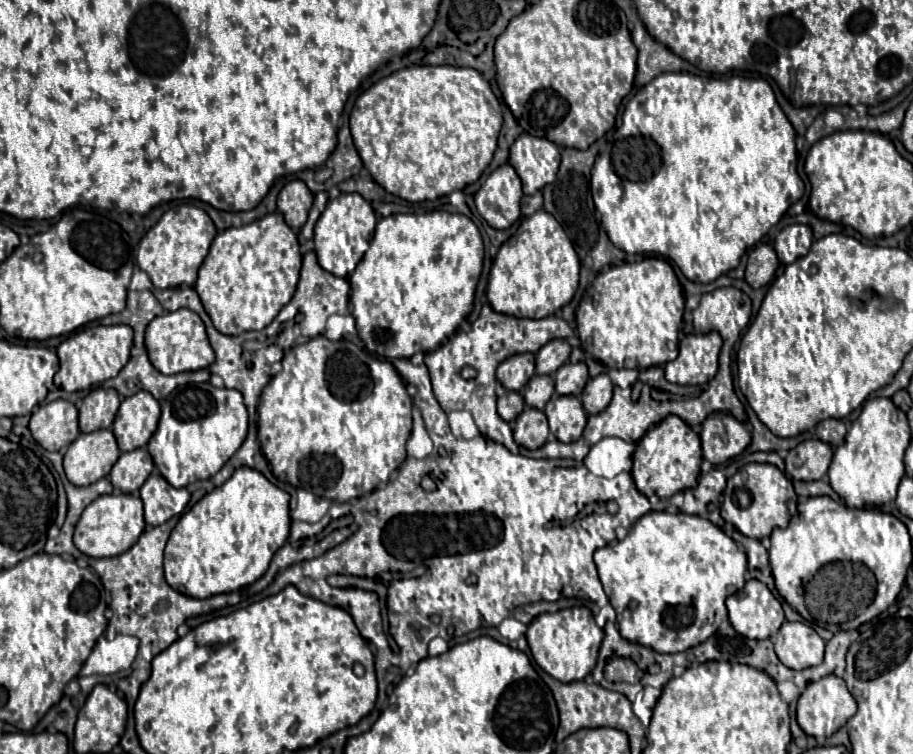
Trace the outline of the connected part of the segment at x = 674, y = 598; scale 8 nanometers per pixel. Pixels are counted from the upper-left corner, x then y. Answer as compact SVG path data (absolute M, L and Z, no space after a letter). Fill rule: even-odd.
M650 512L650 514L644 514L628 530L628 536L624 540L614 540L614 542L606 544L604 548L596 550L594 552L594 562L596 562L598 576L600 576L600 582L604 586L604 592L606 592L610 604L614 606L614 610L618 614L618 630L620 630L620 634L626 640L630 640L630 642L636 642L636 644L642 644L642 646L650 646L650 648L654 648L658 652L684 652L684 650L694 648L694 646L702 644L704 640L708 640L718 630L720 622L728 618L728 610L724 606L724 600L730 594L738 592L744 586L744 582L746 582L746 578L744 578L746 576L746 554L736 546L736 542L730 536L726 536L718 526L714 526L710 520L700 518L700 516L694 516L694 514L684 514L684 512L676 512L676 514L672 514L672 512ZM630 600L636 600L638 602L638 608L636 610L630 610L628 608L628 602Z

